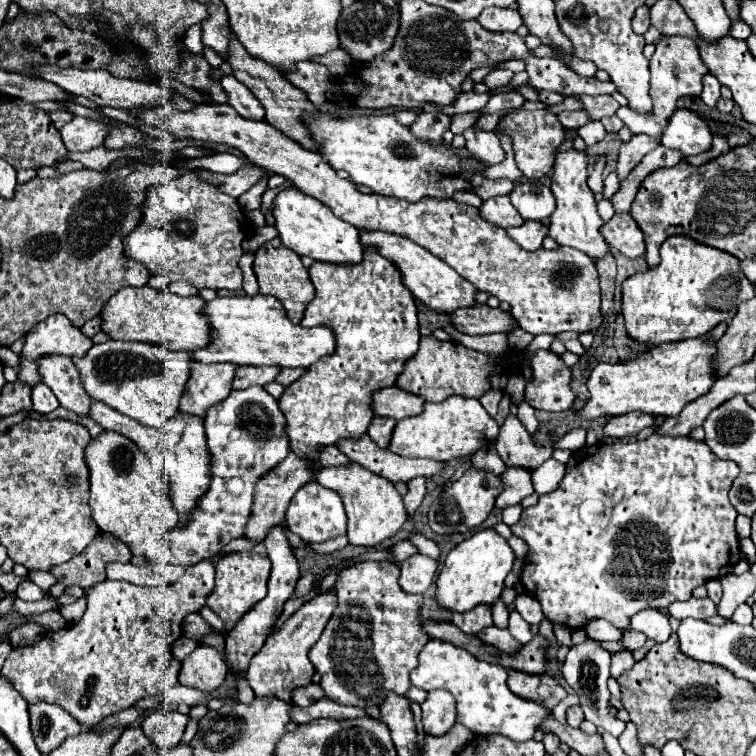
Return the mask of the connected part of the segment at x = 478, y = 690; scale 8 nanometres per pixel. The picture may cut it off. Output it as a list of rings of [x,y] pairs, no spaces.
[[[429,640],[421,654],[419,666],[411,672],[411,684],[423,690],[445,688],[457,700],[457,722],[473,730],[473,734],[503,734],[517,742],[531,740],[537,724],[551,716],[551,710],[533,700],[513,696],[507,686],[507,670],[499,664],[477,660],[471,652],[443,640]]]

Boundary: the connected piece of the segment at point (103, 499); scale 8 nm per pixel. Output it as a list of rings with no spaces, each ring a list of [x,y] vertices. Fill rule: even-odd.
[[[105,430],[97,438],[91,438],[85,448],[85,464],[91,482],[89,508],[95,524],[129,544],[135,556],[143,556],[151,544],[177,526],[177,510],[169,500],[169,490],[157,482],[147,454],[133,440]]]

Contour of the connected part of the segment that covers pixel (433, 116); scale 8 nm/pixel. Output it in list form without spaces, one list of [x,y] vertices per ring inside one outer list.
[[[423,112],[417,122],[411,126],[413,136],[419,136],[419,140],[433,142],[433,144],[443,144],[443,134],[451,128],[451,116],[441,114],[441,112]]]

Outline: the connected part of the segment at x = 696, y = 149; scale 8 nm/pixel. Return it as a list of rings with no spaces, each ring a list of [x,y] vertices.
[[[677,108],[665,124],[661,142],[665,148],[683,152],[683,156],[693,156],[711,148],[711,130],[707,120],[697,112]]]

